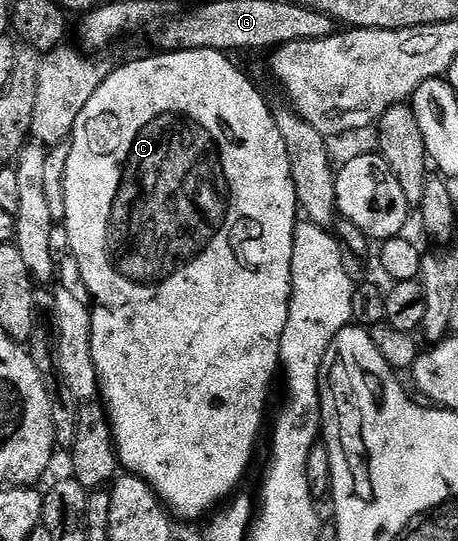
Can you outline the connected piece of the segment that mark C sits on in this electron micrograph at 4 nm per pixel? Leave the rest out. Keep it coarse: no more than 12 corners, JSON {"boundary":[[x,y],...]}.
{"boundary":[[215,49],[111,68],[69,138],[118,464],[239,492],[300,220]]}

